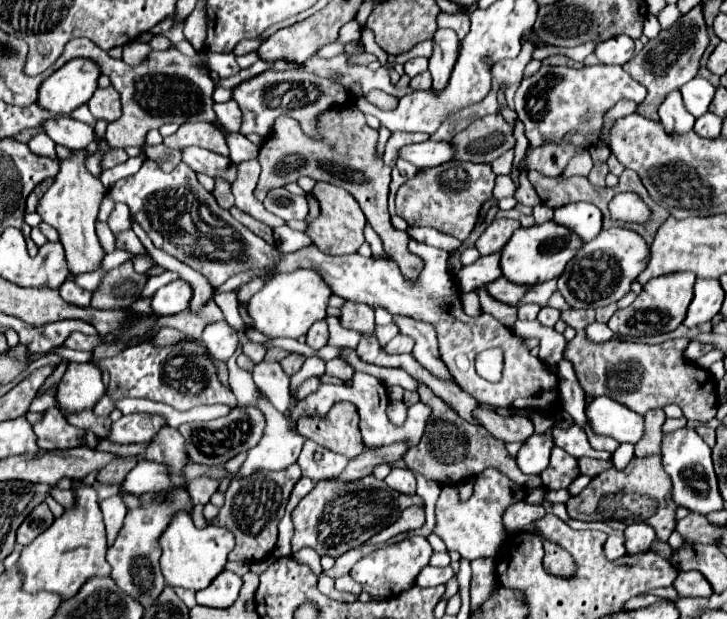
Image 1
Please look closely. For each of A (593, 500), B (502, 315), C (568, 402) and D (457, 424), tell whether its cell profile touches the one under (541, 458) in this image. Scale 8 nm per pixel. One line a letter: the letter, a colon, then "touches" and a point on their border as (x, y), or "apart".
A: apart
B: apart
C: apart
D: touches (524, 472)

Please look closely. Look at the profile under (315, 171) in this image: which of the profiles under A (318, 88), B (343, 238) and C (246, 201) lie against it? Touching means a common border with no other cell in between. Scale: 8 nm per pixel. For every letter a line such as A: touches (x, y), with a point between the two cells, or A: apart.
A: touches (318, 120)
B: touches (349, 194)
C: touches (257, 182)

